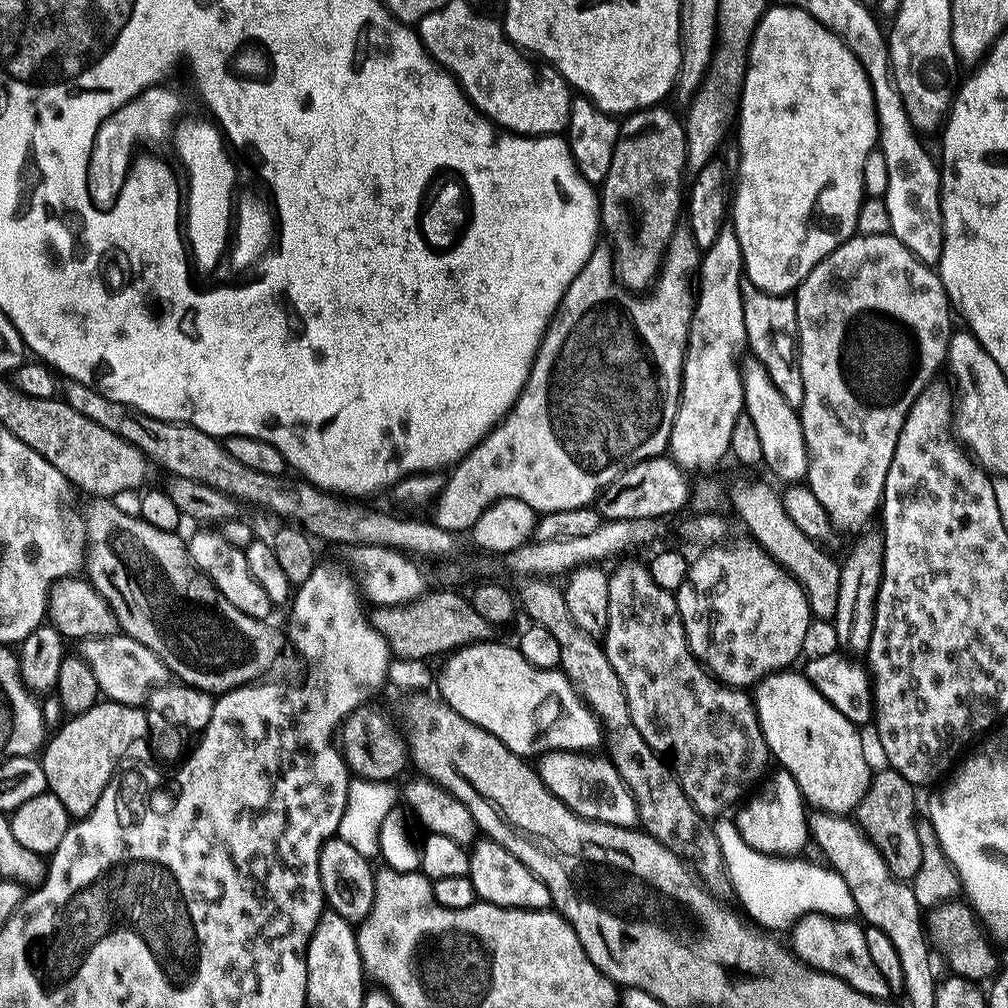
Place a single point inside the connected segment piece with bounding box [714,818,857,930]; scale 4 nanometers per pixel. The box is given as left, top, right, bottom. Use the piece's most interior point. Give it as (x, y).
(777, 891)

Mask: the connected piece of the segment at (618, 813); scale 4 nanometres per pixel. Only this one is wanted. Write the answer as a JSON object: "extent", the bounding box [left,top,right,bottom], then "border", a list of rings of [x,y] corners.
{"extent":[538,752,640,828],"border":[[[546,752],[538,760],[538,771],[542,782],[553,794],[562,801],[574,814],[578,814],[587,820],[597,820],[610,826],[619,828],[636,828],[640,823],[638,806],[626,786],[626,782],[618,774],[616,767],[612,765],[611,759],[604,760],[600,754],[589,754],[586,752]]]}

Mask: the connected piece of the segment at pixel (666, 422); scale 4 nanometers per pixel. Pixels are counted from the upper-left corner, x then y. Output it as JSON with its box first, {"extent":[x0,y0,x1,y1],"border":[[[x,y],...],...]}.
{"extent":[430,226,702,534],"border":[[[684,226],[677,227],[671,242],[668,243],[668,253],[664,256],[664,267],[660,271],[654,289],[651,294],[640,295],[629,292],[617,280],[616,273],[612,271],[612,249],[607,246],[595,248],[590,254],[590,258],[586,258],[586,266],[582,266],[582,270],[578,270],[578,278],[574,278],[574,282],[570,282],[562,302],[552,316],[552,321],[544,329],[544,337],[540,339],[540,348],[536,352],[532,369],[528,372],[528,380],[524,384],[523,390],[520,391],[519,398],[514,402],[514,406],[504,415],[503,420],[478,442],[478,446],[474,446],[474,450],[465,454],[460,459],[460,463],[447,473],[444,489],[440,491],[440,495],[434,501],[436,509],[430,514],[434,523],[442,530],[453,534],[467,533],[474,526],[474,522],[478,522],[478,518],[482,518],[482,514],[487,508],[494,502],[498,502],[500,498],[518,498],[518,502],[526,502],[526,506],[530,506],[537,514],[587,508],[605,488],[610,486],[610,482],[614,482],[614,478],[621,476],[630,466],[655,456],[665,455],[668,452],[670,430],[674,426],[674,414],[680,405],[684,355],[688,345],[690,322],[696,305],[694,277],[697,275],[701,259],[702,250],[694,242],[691,231]]]}

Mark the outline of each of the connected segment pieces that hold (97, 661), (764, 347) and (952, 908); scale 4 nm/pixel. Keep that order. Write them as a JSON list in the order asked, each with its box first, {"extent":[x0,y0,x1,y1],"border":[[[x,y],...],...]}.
[{"extent":[82,634,169,705],"border":[[[123,634],[95,636],[83,641],[82,648],[84,661],[94,670],[101,693],[114,702],[143,705],[151,692],[169,683],[168,667],[142,642],[134,642],[134,638]]]},{"extent":[742,282,802,409],"border":[[[744,282],[742,290],[742,314],[746,322],[747,351],[766,366],[766,374],[770,374],[770,382],[778,386],[782,398],[790,402],[790,406],[799,409],[802,402],[802,374],[798,359],[798,341],[796,339],[796,302],[791,295],[775,296],[769,292],[758,290],[758,286]]]},{"extent":[926,902,1002,982],"border":[[[949,902],[931,909],[926,916],[926,932],[935,951],[944,955],[945,962],[952,967],[951,971],[955,975],[973,982],[988,982],[997,975],[1002,964],[996,957],[997,945],[989,935],[988,929],[981,923],[980,917],[967,903]]]}]

